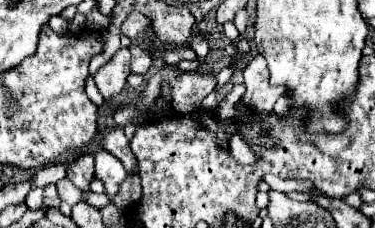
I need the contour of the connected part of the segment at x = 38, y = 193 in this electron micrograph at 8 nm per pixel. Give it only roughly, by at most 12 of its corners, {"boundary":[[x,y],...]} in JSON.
{"boundary":[[38,187],[29,192],[25,204],[38,210],[43,200],[44,188]]}

